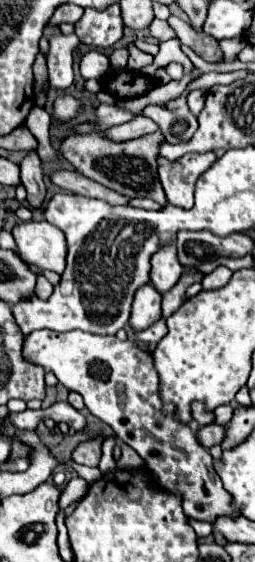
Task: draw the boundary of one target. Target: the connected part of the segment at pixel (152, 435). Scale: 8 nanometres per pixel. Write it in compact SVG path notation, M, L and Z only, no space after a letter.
M49 329L31 333L23 343L23 357L41 365L43 369L49 369L55 373L61 385L65 385L69 391L75 391L83 397L85 407L105 421L115 435L127 443L131 449L139 453L139 457L149 467L153 479L159 483L159 487L167 489L169 493L181 495L183 499L183 511L191 519L199 521L213 521L213 517L221 513L237 513L233 505L229 505L229 493L221 485L221 479L217 473L213 473L213 459L207 449L201 449L197 445L197 439L193 437L193 429L187 423L181 423L175 417L175 405L165 405L159 395L159 375L153 367L153 355L149 349L141 347L135 341L119 341L115 335L93 335L87 331L67 331L67 333L53 333Z

